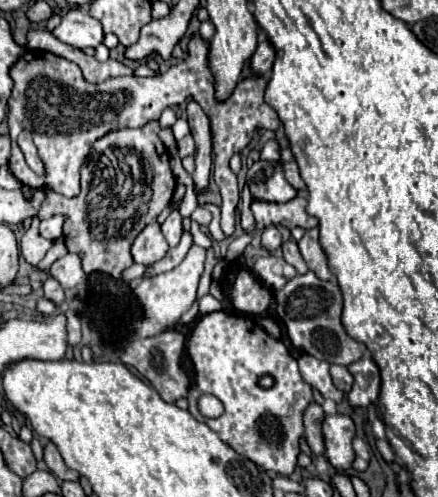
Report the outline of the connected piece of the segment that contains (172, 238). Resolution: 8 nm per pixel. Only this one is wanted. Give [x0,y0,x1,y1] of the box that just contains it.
[162,210,182,246]

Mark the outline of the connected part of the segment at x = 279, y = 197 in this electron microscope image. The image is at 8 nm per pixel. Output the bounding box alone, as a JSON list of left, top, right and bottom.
[246,160,298,202]

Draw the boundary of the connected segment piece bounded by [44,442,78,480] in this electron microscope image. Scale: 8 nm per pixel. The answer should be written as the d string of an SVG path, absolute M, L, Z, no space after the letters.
M48 442L48 444L44 446L44 462L46 462L48 470L50 470L56 478L60 478L60 480L78 480L78 472L72 470L72 468L68 468L68 466L64 464L64 460L62 460L62 456L60 456L56 444L52 444L52 442Z

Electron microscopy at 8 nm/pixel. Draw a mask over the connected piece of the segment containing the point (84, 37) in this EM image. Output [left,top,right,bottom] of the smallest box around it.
[52,8,104,48]

